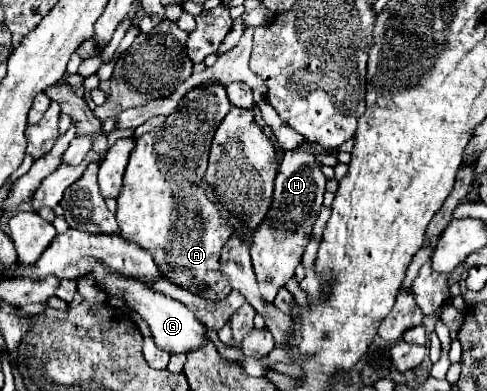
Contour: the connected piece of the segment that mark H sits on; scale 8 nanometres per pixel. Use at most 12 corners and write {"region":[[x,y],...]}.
{"region":[[284,152],[272,206],[252,232],[259,291],[272,302],[302,260],[326,176]]}

